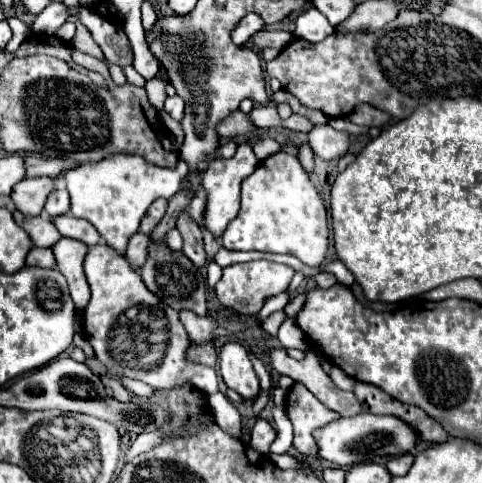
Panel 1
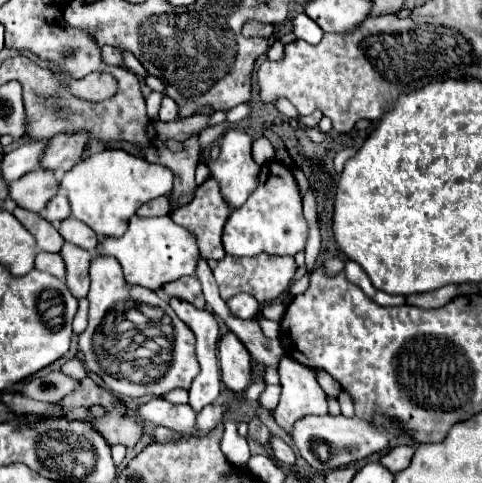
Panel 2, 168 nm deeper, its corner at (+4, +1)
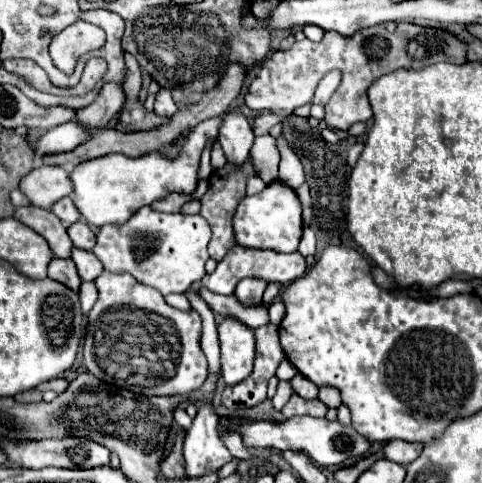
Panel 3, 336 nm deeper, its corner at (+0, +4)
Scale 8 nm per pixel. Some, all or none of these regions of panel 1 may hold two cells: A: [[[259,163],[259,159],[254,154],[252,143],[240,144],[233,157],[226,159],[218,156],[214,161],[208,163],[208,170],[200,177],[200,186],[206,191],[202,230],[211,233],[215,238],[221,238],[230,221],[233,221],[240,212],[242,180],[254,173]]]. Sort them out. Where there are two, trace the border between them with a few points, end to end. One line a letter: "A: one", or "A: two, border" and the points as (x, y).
A: one

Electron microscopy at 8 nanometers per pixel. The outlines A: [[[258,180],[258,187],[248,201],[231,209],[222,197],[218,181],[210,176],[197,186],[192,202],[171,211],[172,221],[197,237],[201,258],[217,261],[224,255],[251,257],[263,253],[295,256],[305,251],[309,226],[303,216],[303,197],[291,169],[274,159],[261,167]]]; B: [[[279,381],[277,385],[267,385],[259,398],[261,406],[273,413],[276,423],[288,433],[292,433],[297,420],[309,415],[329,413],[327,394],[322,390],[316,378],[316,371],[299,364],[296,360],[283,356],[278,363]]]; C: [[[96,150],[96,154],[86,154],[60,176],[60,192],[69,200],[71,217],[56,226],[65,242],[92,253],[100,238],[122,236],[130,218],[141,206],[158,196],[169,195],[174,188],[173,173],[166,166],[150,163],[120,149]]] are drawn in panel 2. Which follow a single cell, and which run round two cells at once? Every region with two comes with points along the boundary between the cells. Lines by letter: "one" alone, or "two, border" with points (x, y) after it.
A: two, border (232, 209), (224, 223), (221, 235), (225, 254)
B: two, border (278, 383), (280, 394), (273, 413)
C: two, border (71, 217), (75, 217), (85, 223), (99, 238)

